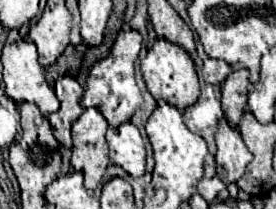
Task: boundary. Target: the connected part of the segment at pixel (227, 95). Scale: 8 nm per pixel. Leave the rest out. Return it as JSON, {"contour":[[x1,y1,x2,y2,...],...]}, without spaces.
{"contour":[[239,69,233,71,225,83,221,83,221,105,225,111,225,119,229,121,229,125,233,125,233,129,239,127,239,121,243,117,243,109,247,107,247,89,249,89,249,71,247,69]]}

